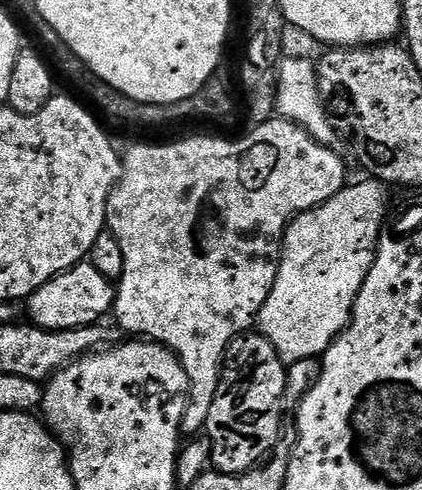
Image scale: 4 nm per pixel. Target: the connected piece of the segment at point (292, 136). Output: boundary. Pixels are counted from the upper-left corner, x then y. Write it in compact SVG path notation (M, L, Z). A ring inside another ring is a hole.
M271 117L265 123L257 124L255 131L247 133L243 139L213 139L210 135L202 135L199 139L182 139L179 143L138 143L130 152L121 156L122 178L112 189L106 206L106 226L120 241L120 249L124 249L124 273L116 283L116 294L112 308L113 318L118 318L117 326L131 331L131 336L145 337L155 343L161 343L163 347L173 351L176 358L182 363L184 373L188 373L190 382L190 394L186 404L186 412L182 418L181 434L194 435L203 430L208 421L208 412L212 409L212 401L216 401L216 389L220 385L222 376L222 361L226 358L228 345L237 337L245 335L255 326L260 309L264 301L272 293L272 285L276 285L278 276L278 263L282 260L282 238L286 236L286 229L290 226L290 220L296 215L302 215L319 207L324 201L336 197L342 188L347 186L346 163L337 155L331 146L318 143L298 123L291 119ZM207 203L210 207L218 210L218 232L210 239L210 248L202 251L198 239L194 234L198 231L198 222L202 219L202 206Z

